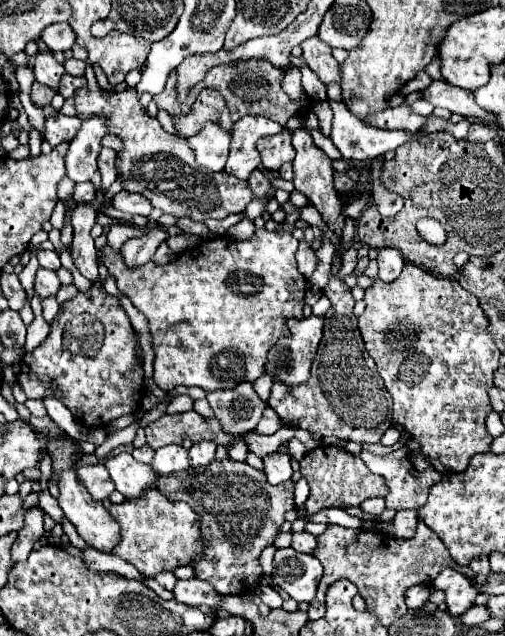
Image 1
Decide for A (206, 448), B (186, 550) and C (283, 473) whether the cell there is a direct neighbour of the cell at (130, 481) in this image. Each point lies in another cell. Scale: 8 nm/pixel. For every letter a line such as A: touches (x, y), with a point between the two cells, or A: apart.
A: apart
B: touches (140, 493)
C: apart

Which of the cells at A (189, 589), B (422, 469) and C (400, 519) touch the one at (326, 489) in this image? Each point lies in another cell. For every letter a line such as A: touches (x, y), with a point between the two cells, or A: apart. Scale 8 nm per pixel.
A: apart
B: touches (376, 474)
C: apart

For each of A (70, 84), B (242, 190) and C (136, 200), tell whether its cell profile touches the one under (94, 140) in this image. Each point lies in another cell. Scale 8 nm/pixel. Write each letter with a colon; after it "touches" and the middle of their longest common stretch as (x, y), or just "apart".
A: apart
B: touches (98, 117)
C: apart

